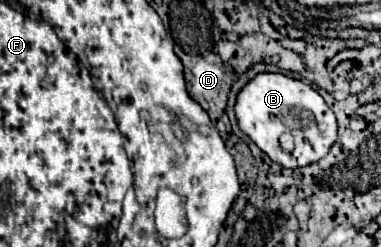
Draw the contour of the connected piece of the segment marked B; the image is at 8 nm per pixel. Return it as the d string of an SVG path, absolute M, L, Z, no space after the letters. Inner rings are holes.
M260 73L256 75L238 95L238 101L236 101L236 117L238 117L238 125L240 129L276 163L280 163L282 167L306 167L318 159L322 159L330 147L334 145L336 141L336 131L338 131L338 125L336 125L336 117L332 113L332 109L326 105L326 101L306 83L302 83L300 79L292 79L292 77L286 77L286 75L280 75L280 73ZM282 131L288 131L294 135L296 139L296 149L294 153L282 153L280 145L278 145L278 137Z

